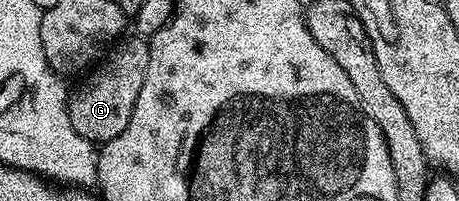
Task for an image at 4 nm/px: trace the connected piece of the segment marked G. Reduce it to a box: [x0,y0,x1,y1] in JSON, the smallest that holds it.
[69,37,149,144]

